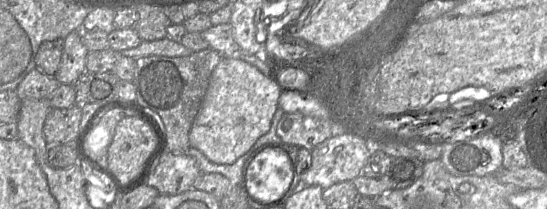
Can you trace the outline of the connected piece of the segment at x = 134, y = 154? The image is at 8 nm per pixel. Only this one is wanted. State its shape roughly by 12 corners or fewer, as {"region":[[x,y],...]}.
{"region":[[122,118],[108,168],[122,184],[138,177],[158,148],[148,123]]}

